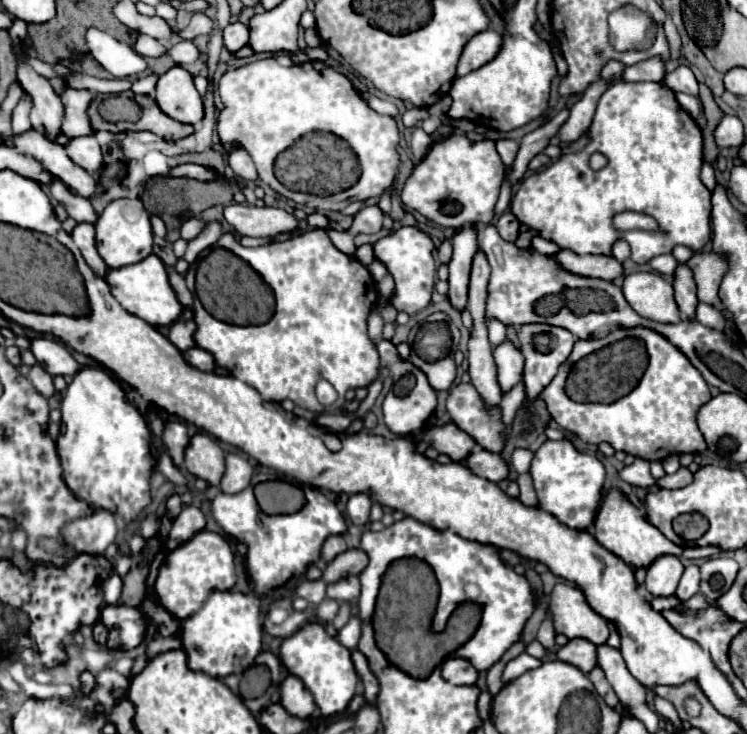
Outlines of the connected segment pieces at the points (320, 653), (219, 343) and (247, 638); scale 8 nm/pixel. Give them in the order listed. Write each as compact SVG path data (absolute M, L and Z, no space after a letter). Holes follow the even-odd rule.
M309 622L303 628L299 628L293 636L285 638L281 642L279 656L281 656L281 662L285 664L285 668L293 676L301 678L303 684L311 690L315 704L323 716L335 716L335 714L341 714L343 710L347 710L349 702L357 694L359 676L355 672L351 652L341 642L331 638L325 632L323 624Z
M315 228L297 238L289 238L285 242L271 242L261 248L243 248L233 234L223 234L217 246L245 260L273 288L277 298L277 308L273 318L263 326L249 326L249 328L237 328L233 324L215 320L213 316L209 316L209 312L205 312L201 302L195 300L193 310L195 310L197 332L193 340L199 348L207 350L215 358L217 366L229 370L231 376L253 386L265 400L283 402L289 398L297 406L317 414L339 410L345 402L345 392L349 388L365 388L379 376L379 368L381 368L379 352L375 342L371 342L367 334L367 316L379 300L377 284L371 272L355 256L343 254L333 246L325 230ZM321 378L327 380L339 394L337 402L331 406L321 406L315 396L315 384Z
M211 592L209 600L199 612L183 620L181 624L183 650L187 652L187 664L191 670L205 672L213 678L225 678L249 668L261 652L263 620L261 598L257 594L241 592Z

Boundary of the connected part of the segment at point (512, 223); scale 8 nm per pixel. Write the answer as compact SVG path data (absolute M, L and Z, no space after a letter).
M505 212L505 214L501 214L501 216L497 218L495 226L497 226L499 236L501 236L503 240L515 242L517 236L519 236L519 226L521 226L521 222L513 216L513 212Z

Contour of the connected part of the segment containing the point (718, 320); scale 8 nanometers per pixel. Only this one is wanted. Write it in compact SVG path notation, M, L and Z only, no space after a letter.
M699 302L697 304L695 318L697 318L697 322L701 322L703 326L709 326L709 328L717 328L717 330L723 330L725 328L723 316L713 306L709 306L705 302Z

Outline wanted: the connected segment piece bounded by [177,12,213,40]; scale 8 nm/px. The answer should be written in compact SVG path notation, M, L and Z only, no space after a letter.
M197 12L197 14L193 14L191 24L189 24L185 30L179 30L177 34L179 34L181 38L185 38L185 40L193 40L193 38L199 36L199 34L211 34L211 32L213 32L213 22L211 22L205 14Z

